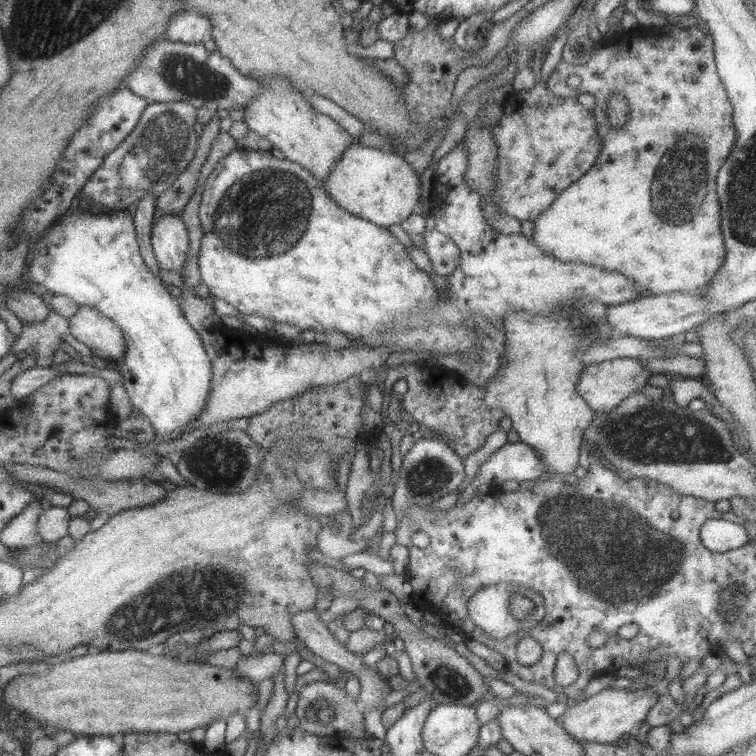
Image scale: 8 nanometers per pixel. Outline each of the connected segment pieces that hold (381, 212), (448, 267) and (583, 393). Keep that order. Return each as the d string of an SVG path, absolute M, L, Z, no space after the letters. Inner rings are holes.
M358 141L351 142L321 181L325 193L337 206L377 226L400 224L409 214L416 212L419 205L419 177L403 159L402 153L363 146Z
M437 229L424 230L421 233L424 240L424 252L426 253L433 275L452 274L458 266L459 249L457 245Z
M617 357L585 366L577 378L575 391L579 393L579 397L585 400L592 411L606 412L611 410L613 406L617 406L629 394L641 392L641 388L647 384L647 380L653 374L647 366L643 366L637 359Z

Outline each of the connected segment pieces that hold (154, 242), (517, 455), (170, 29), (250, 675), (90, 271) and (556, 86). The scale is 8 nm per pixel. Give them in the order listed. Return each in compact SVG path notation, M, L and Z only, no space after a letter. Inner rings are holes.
M153 214L149 226L151 250L162 270L177 273L185 265L187 252L190 250L187 230L179 214Z
M505 443L499 447L478 467L477 475L467 486L461 487L457 496L457 505L468 502L476 496L479 485L493 482L494 487L504 481L515 481L518 484L537 479L544 472L541 457L535 449L521 443Z
M181 12L171 18L166 29L166 40L183 42L183 44L199 44L209 38L210 21L196 12Z
M268 649L257 656L241 655L239 664L243 672L242 677L256 684L265 682L281 669L284 658L285 655L269 652Z
M69 207L58 220L31 242L22 276L52 294L63 294L80 306L89 306L110 318L125 339L123 363L118 368L130 404L145 416L157 439L177 440L205 408L209 394L211 364L204 346L183 317L175 292L168 290L146 267L139 254L133 217L127 212L92 214L91 210Z
M699 25L690 28L675 28L671 33L664 33L657 27L637 27L627 31L621 31L614 37L609 37L608 42L600 42L598 48L594 48L592 56L588 62L581 66L572 66L563 60L560 60L558 66L549 73L546 82L547 90L555 97L571 98L576 97L578 93L587 93L594 96L593 117L595 117L595 127L597 135L601 138L601 152L597 154L593 166L581 174L575 182L571 182L567 188L561 190L549 208L541 214L537 214L537 218L533 220L533 232L531 233L531 241L543 251L559 261L573 262L579 260L582 264L591 264L591 266L601 266L602 270L617 272L622 276L633 281L635 287L639 287L645 294L651 293L699 293L699 290L705 290L705 285L711 281L713 275L717 274L719 266L724 261L724 240L720 229L720 208L715 193L715 178L718 168L722 162L725 162L731 146L733 146L733 138L735 132L733 125L733 117L731 117L732 106L728 98L725 98L719 75L715 71L713 39L709 33L705 32ZM611 94L619 94L627 100L627 108L629 108L629 119L618 130L611 130L605 119L605 106L607 106L607 96Z

